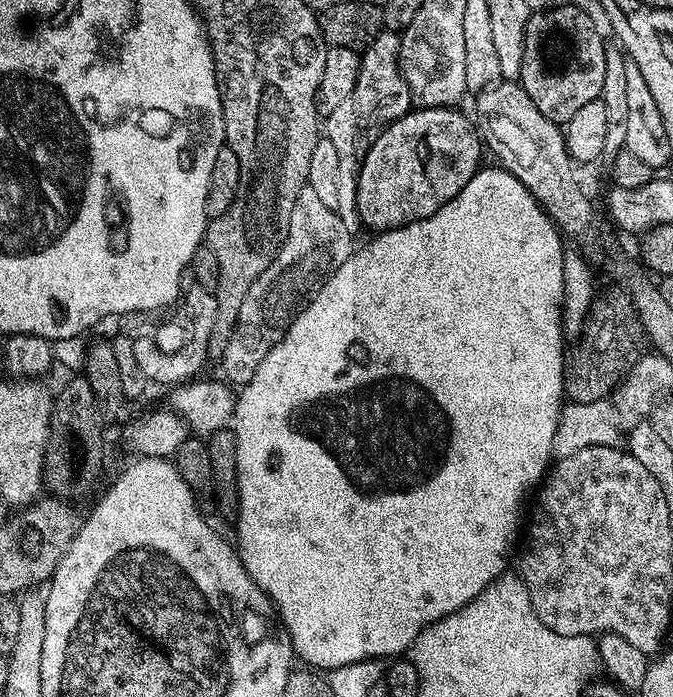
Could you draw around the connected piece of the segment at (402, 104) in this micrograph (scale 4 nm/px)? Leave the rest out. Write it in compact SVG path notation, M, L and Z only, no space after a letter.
M385 30L374 38L374 42L363 49L360 58L360 69L354 82L354 90L346 102L338 105L338 110L334 110L326 117L326 136L330 142L334 142L334 147L340 152L340 158L345 169L359 169L361 159L370 146L383 132L389 124L393 124L398 118L402 118L413 107L412 91L406 86L406 78L400 73L400 37L395 31Z

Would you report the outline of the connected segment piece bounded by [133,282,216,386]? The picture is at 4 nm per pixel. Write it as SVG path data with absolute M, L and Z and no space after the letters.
M195 282L189 283L183 289L182 299L179 301L178 308L186 308L190 318L188 318L186 328L178 329L180 345L169 356L164 356L157 364L152 364L153 357L162 348L162 346L154 346L154 350L152 349L152 343L157 339L155 335L146 334L144 337L141 335L139 338L134 339L133 342L134 358L137 366L140 368L141 377L147 378L149 381L151 381L150 379L157 380L160 384L168 384L167 386L179 386L191 381L199 373L196 371L204 364L203 348L209 347L212 339L212 325L216 322L216 302L213 289L203 288L201 284Z

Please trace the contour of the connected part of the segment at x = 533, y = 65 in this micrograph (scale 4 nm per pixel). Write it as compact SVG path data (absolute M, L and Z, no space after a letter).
M572 2L561 8L553 8L539 18L529 19L528 30L524 33L524 53L518 83L526 90L526 94L530 94L530 102L534 102L534 106L538 106L546 118L561 126L567 125L574 114L586 106L586 102L601 99L606 73L603 40L604 36L596 29L595 22L582 9L575 8Z

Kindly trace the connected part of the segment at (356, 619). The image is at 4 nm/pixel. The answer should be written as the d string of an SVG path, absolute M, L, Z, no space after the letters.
M481 167L462 186L462 190L442 210L430 214L430 218L419 220L413 224L404 224L401 228L392 228L389 232L375 233L369 244L364 244L355 249L352 255L334 270L318 291L300 308L292 324L280 341L270 350L254 378L250 378L248 384L239 389L236 397L236 415L234 417L234 431L236 434L236 489L240 503L236 510L234 523L236 523L236 536L240 539L238 551L244 568L250 574L250 578L263 590L273 605L280 607L278 620L283 631L292 642L293 653L305 660L305 665L316 670L331 670L346 666L350 663L358 663L363 660L376 657L396 658L407 653L418 634L429 624L436 624L442 618L454 614L459 608L464 608L482 590L486 590L500 576L505 575L504 559L508 556L508 543L516 532L516 523L520 520L519 508L523 506L524 499L532 487L543 481L550 468L553 459L552 448L557 447L556 431L560 421L560 409L565 403L564 394L564 365L566 363L566 339L563 330L563 266L566 255L565 241L562 233L553 217L549 216L544 205L532 195L531 190L522 183L514 174L504 171L503 167Z

